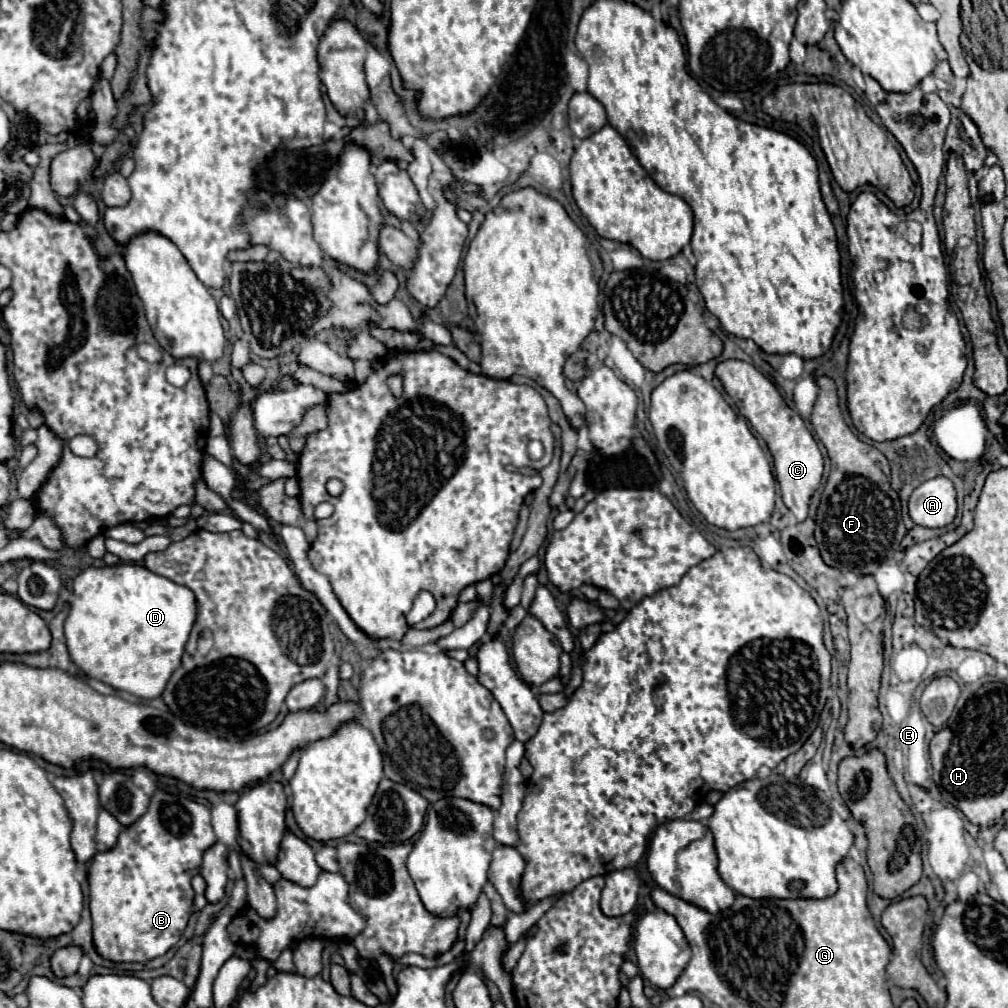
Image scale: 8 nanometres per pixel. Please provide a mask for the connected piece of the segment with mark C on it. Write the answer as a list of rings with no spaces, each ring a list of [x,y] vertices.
[[[725,360],[717,364],[715,374],[721,380],[725,392],[733,398],[741,416],[745,416],[755,428],[755,432],[767,442],[773,456],[775,478],[781,488],[783,502],[793,512],[797,522],[805,522],[809,514],[811,494],[815,494],[815,490],[819,488],[823,474],[823,456],[817,448],[815,438],[805,428],[801,416],[785,404],[775,384],[767,380],[755,366],[741,360]]]

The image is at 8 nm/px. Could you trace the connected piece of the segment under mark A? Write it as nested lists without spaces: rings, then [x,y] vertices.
[[[937,476],[917,486],[909,498],[909,516],[923,528],[945,528],[957,514],[951,480]]]

